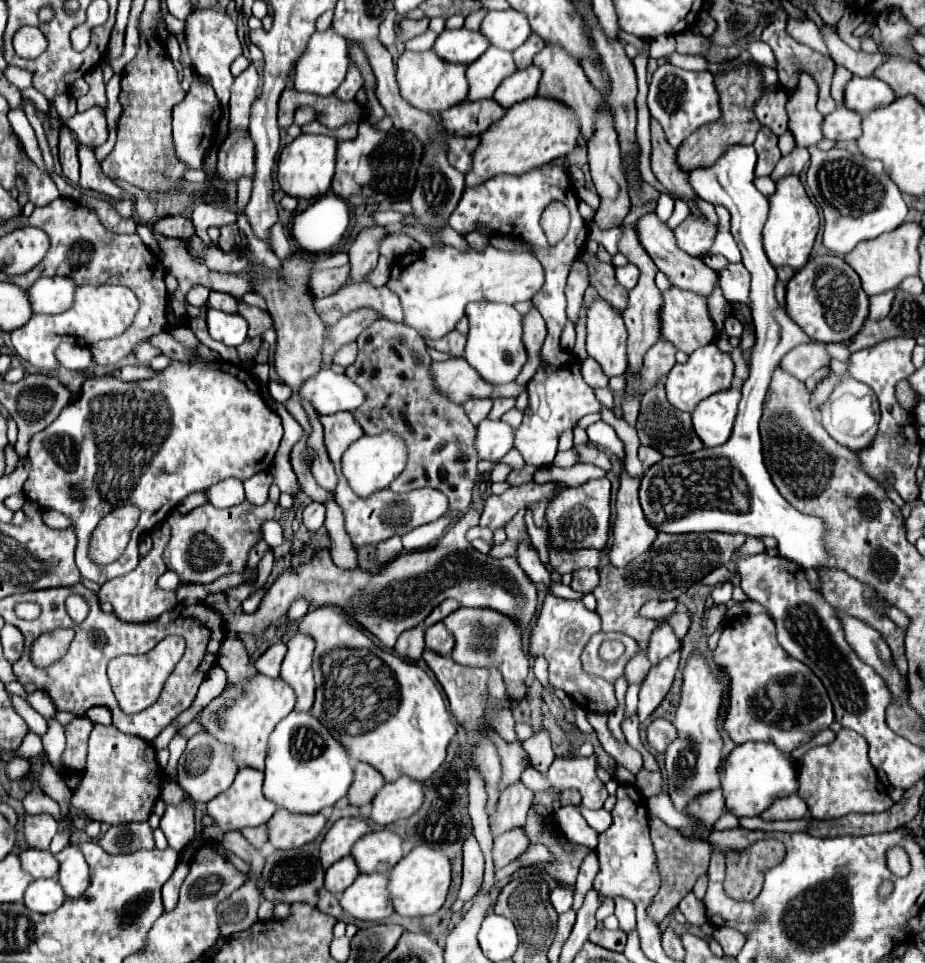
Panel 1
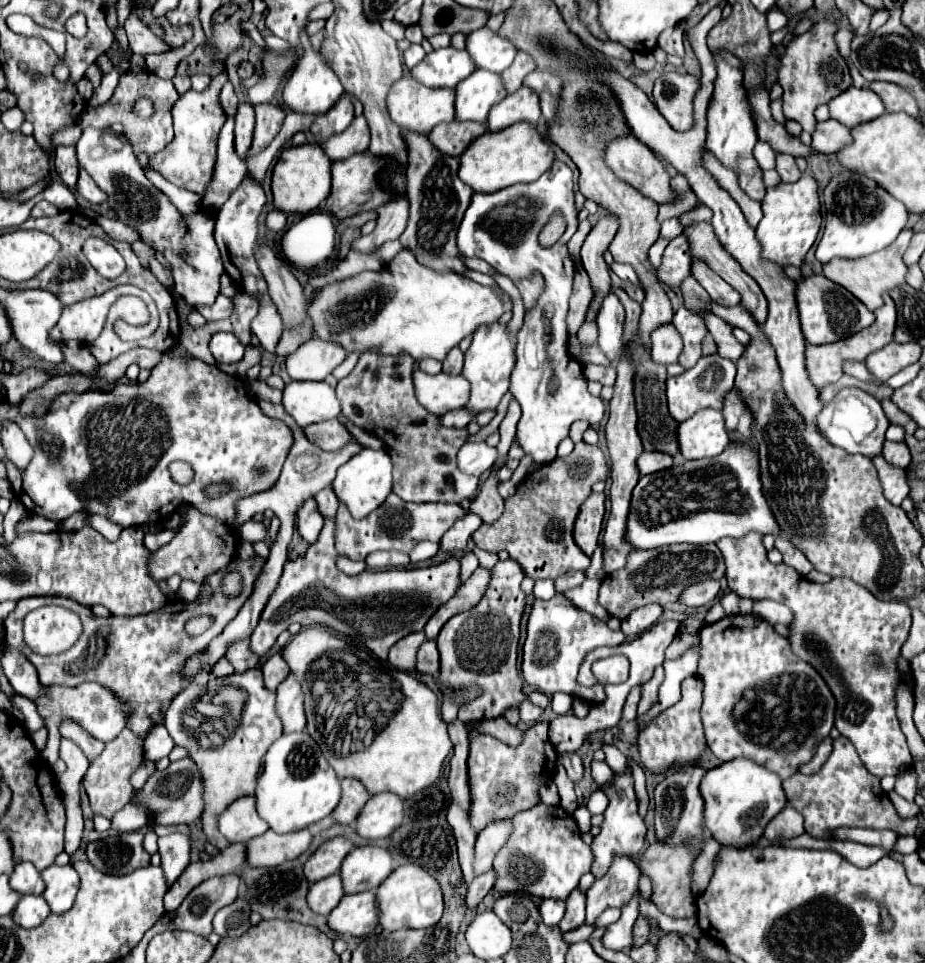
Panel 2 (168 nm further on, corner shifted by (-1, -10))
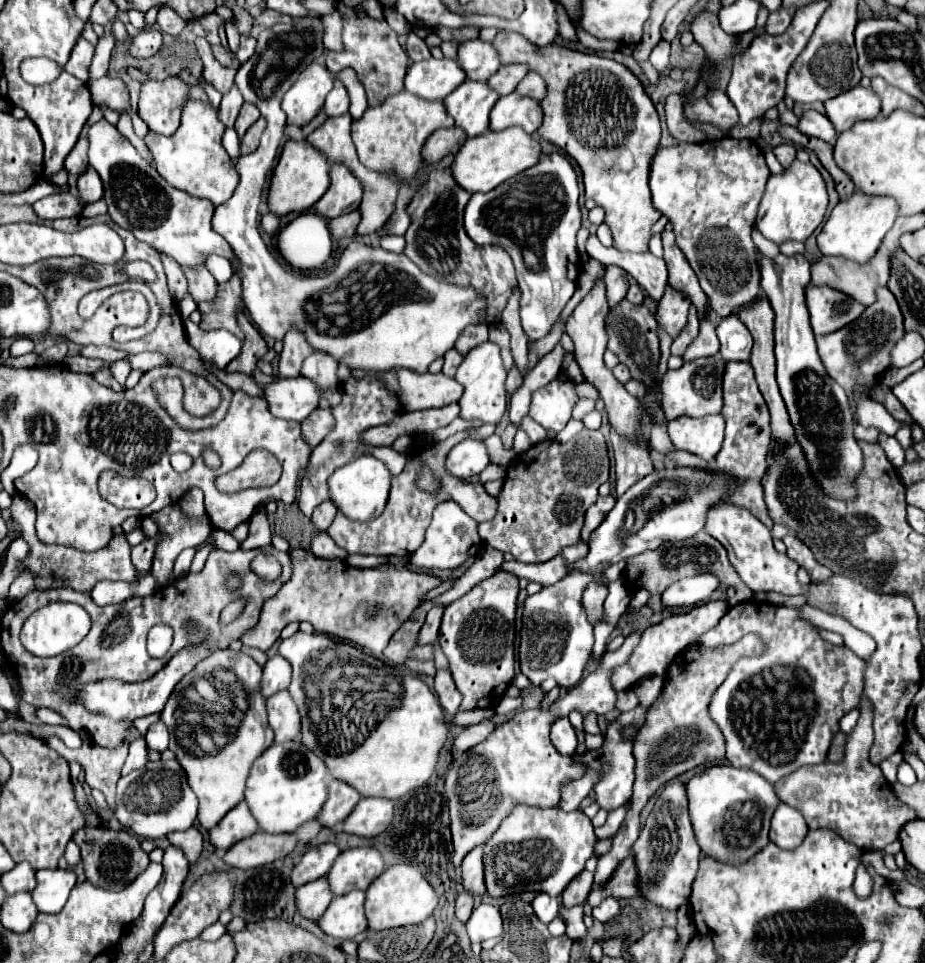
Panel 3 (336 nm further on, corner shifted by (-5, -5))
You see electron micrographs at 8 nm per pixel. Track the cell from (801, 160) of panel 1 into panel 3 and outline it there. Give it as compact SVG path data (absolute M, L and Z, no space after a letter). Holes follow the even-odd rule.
M779 144L779 146L773 148L773 154L777 156L777 160L781 162L783 168L787 168L787 166L793 164L795 152L797 152L797 150L795 150L795 146L791 146L791 144Z

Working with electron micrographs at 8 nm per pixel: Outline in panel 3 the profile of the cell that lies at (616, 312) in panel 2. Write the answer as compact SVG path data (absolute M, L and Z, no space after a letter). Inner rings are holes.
M607 266L605 270L605 284L607 284L607 300L609 308L615 308L627 294L629 280L627 274L617 266Z

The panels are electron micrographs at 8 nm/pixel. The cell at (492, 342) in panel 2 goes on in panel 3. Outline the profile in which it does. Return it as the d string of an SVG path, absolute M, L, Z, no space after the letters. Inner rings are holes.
M491 340L479 344L477 348L469 350L469 354L465 356L465 360L461 362L455 380L463 384L465 392L459 400L461 406L461 418L465 420L481 420L481 422L493 422L497 424L507 408L507 390L505 390L505 378L507 378L507 370L503 366L501 360L501 352L499 346Z

